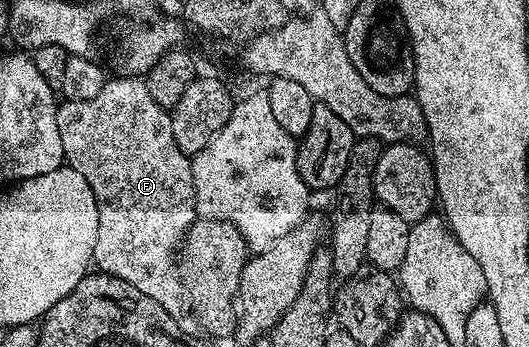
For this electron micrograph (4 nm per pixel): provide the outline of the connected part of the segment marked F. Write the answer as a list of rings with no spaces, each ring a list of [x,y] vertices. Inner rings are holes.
[[[140,77],[119,78],[109,78],[105,82],[102,93],[98,93],[98,97],[90,97],[90,101],[82,101],[81,103],[64,101],[57,106],[58,137],[62,137],[64,163],[78,173],[82,173],[82,177],[86,177],[97,203],[100,204],[98,209],[98,237],[94,241],[94,253],[92,254],[95,270],[106,275],[113,275],[130,285],[134,285],[134,289],[138,289],[141,293],[146,293],[146,297],[158,301],[158,305],[162,305],[162,309],[166,309],[166,313],[170,313],[174,317],[181,317],[180,315],[189,314],[190,307],[186,302],[186,288],[180,282],[177,259],[178,248],[184,242],[184,236],[188,234],[188,230],[191,229],[192,224],[198,218],[192,161],[189,156],[182,153],[182,149],[178,149],[172,132],[172,116],[162,105],[158,105],[158,101],[154,101],[154,97],[150,97],[150,89],[146,89],[144,79]]]

